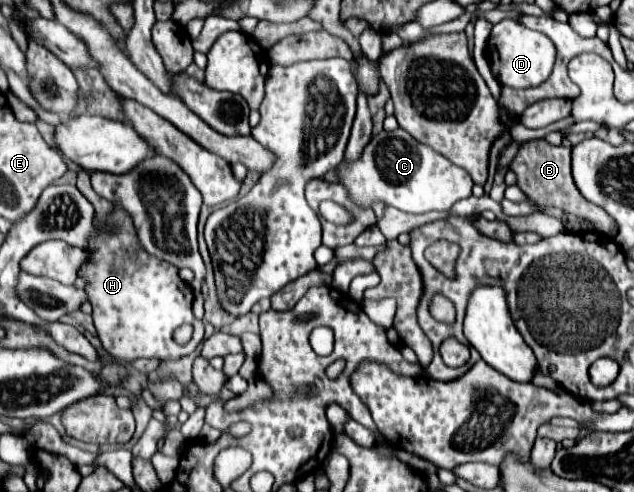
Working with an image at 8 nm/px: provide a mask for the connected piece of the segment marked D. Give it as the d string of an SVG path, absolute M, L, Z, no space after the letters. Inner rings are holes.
M514 17L514 19L502 19L498 25L492 27L488 47L486 47L486 59L490 63L494 77L502 85L526 89L526 87L540 85L542 79L550 75L556 59L556 49L544 33L524 27L520 19Z

